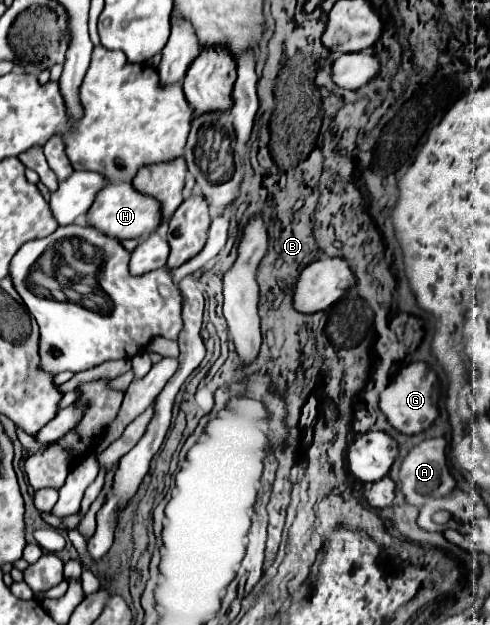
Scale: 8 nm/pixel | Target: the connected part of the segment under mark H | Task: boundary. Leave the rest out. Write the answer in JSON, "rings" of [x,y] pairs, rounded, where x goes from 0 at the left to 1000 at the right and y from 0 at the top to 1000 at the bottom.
{"rings":[[[222,293],[214,302],[198,309],[198,318],[190,322],[190,331],[178,338],[178,357],[206,370],[210,376],[235,379],[235,382],[276,382],[292,379],[292,373],[308,373],[324,363],[329,344],[324,328],[312,315],[288,312],[271,302],[267,293]]]}

